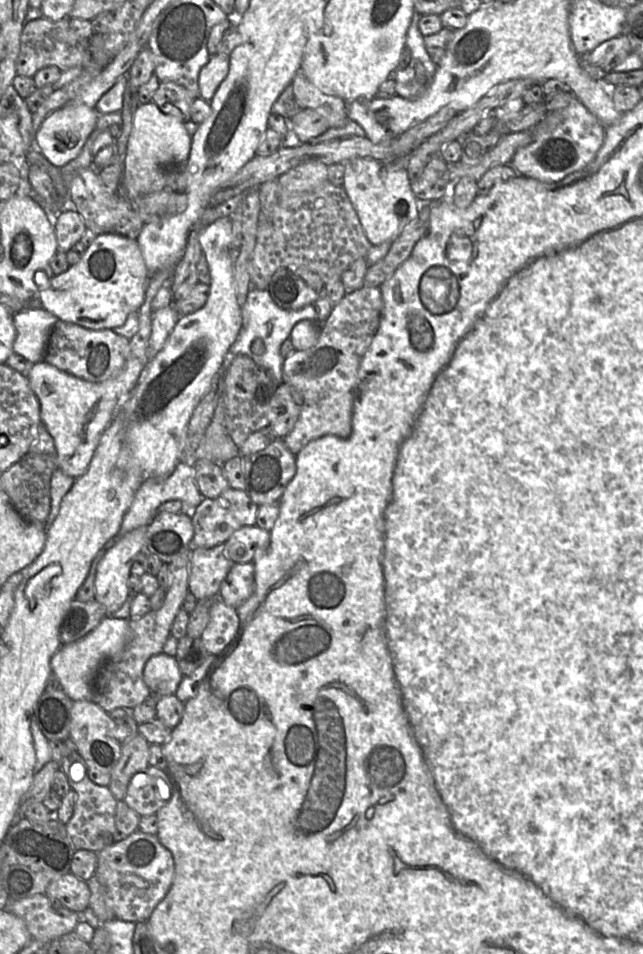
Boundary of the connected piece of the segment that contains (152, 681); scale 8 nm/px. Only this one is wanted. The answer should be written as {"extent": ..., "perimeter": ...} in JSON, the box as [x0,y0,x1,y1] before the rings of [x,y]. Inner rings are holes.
{"extent":[143,652,182,698],"perimeter":[[[163,652],[151,656],[143,671],[144,682],[157,698],[175,694],[182,677],[175,656]]]}

